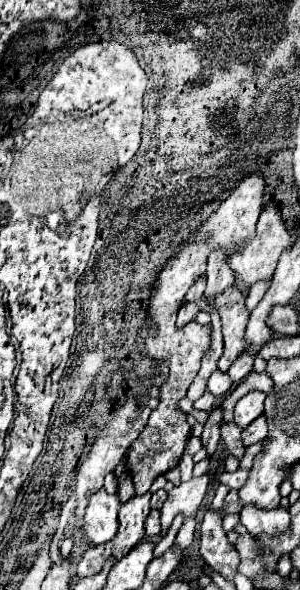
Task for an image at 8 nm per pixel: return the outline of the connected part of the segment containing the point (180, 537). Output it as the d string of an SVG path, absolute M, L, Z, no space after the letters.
M186 519L184 525L180 527L180 531L178 531L176 539L174 539L174 545L180 551L184 551L184 549L188 549L192 545L192 541L194 541L194 529L196 529L196 521L194 519Z

